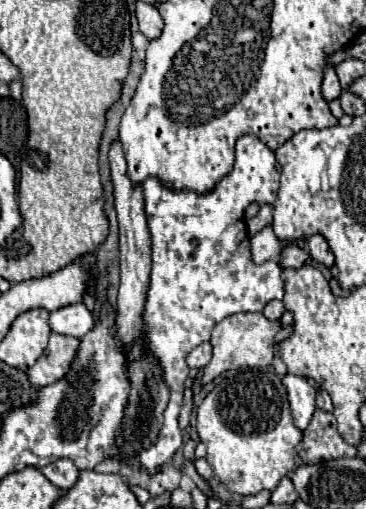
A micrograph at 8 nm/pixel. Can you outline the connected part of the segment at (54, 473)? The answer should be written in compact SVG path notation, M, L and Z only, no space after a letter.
M60 458L60 460L48 464L48 466L40 468L40 470L42 470L42 474L44 474L52 484L56 484L62 492L68 492L68 490L76 484L78 474L80 474L80 470L76 468L76 464L74 464L70 458Z

